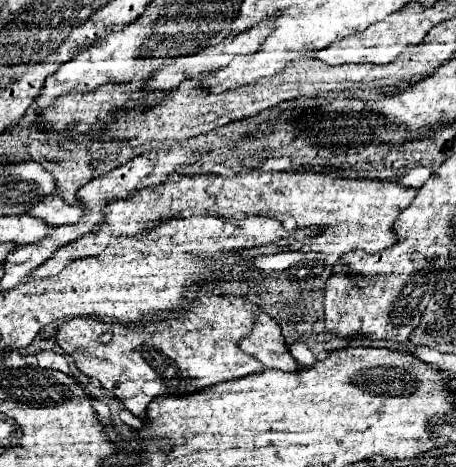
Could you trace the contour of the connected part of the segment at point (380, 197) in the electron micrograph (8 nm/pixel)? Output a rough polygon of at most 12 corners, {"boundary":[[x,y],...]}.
{"boundary":[[337,171],[195,175],[111,201],[113,231],[181,213],[295,219],[315,246],[379,253],[415,189]]}

